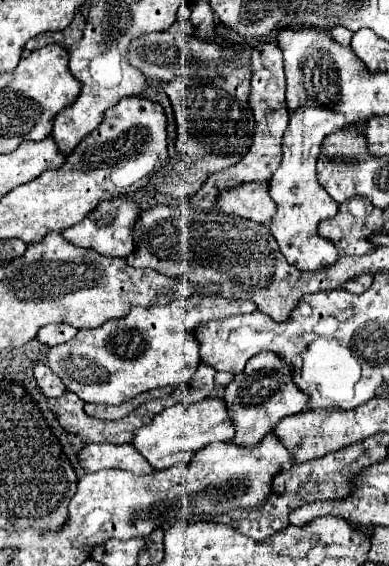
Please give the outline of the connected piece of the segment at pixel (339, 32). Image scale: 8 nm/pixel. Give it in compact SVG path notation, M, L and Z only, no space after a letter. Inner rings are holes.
M335 26L335 28L331 28L331 36L333 36L333 40L335 40L335 42L339 42L341 46L343 46L343 44L345 44L345 46L349 46L353 32L351 32L351 30L347 30L347 28L343 28L343 26Z

